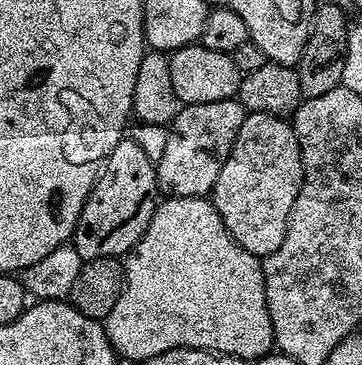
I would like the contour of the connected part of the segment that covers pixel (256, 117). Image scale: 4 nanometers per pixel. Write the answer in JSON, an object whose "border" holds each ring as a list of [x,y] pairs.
{"border":[[[247,113],[241,123],[241,131],[237,131],[237,139],[221,167],[221,175],[217,175],[217,183],[213,190],[215,210],[221,215],[227,230],[231,232],[231,238],[242,249],[257,258],[266,259],[273,251],[277,251],[277,247],[281,247],[281,239],[285,239],[291,208],[302,182],[303,153],[299,150],[294,124],[282,117]]]}

